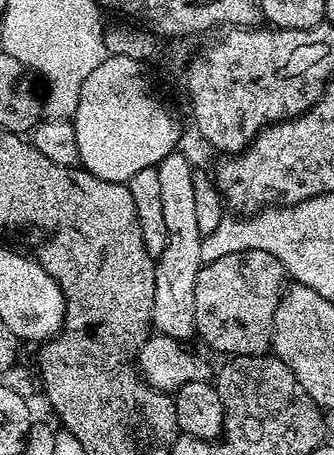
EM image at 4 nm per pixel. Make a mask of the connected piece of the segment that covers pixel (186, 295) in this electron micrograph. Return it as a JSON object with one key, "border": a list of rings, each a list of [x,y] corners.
{"border":[[[182,151],[167,155],[156,167],[160,175],[160,207],[164,215],[166,242],[164,251],[156,259],[156,295],[152,303],[152,325],[157,332],[183,343],[195,336],[196,327],[196,275],[202,270],[200,243],[202,236],[196,227],[195,192],[193,177],[195,166],[190,166]]]}

